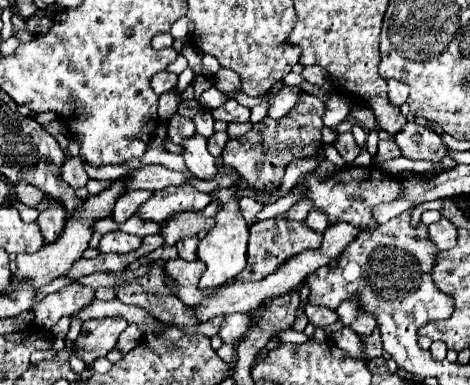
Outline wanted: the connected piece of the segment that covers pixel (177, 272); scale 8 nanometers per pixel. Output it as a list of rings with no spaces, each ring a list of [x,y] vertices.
[[[182,258],[168,260],[164,264],[164,270],[166,270],[166,284],[172,284],[172,292],[176,292],[176,296],[180,296],[180,300],[188,306],[198,306],[202,298],[214,292],[214,290],[204,290],[204,292],[198,290],[198,280],[204,272],[204,264],[200,260],[194,262],[184,262]]]

